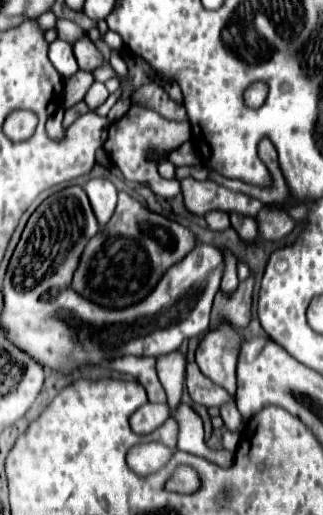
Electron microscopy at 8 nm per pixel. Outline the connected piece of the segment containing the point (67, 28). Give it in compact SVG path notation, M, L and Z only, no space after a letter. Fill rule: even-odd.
M57 20L57 26L55 28L59 30L59 38L63 38L69 44L75 44L83 34L87 34L83 28L79 28L71 20Z

